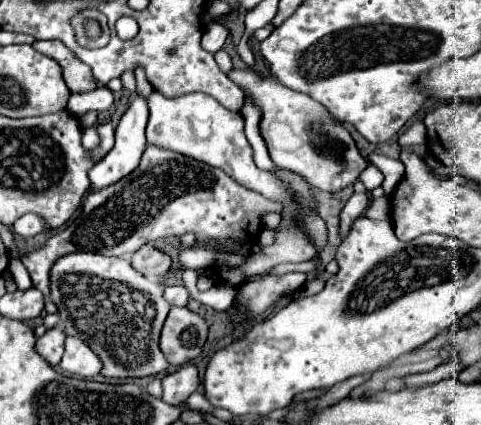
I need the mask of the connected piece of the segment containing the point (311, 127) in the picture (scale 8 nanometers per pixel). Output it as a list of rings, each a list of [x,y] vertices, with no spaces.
[[[250,68],[232,70],[230,80],[234,80],[262,108],[260,132],[266,140],[270,158],[278,168],[298,172],[310,186],[326,192],[340,192],[348,184],[354,184],[368,168],[368,162],[360,156],[352,136],[310,96],[282,86],[276,78],[262,80]]]

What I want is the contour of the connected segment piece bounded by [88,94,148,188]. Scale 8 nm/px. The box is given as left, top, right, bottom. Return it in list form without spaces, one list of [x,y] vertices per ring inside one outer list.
[[[136,94],[128,106],[128,110],[124,112],[124,116],[120,118],[120,124],[116,128],[116,144],[114,148],[108,152],[108,156],[104,160],[100,160],[98,164],[94,164],[88,172],[90,182],[94,188],[106,188],[118,180],[122,180],[124,176],[128,176],[140,162],[140,156],[144,152],[146,146],[146,136],[144,136],[144,128],[148,122],[148,106],[146,106],[146,98],[142,98],[140,94]]]

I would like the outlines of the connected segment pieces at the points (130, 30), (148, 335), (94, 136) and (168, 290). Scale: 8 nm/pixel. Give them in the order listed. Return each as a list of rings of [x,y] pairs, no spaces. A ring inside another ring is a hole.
[[[120,18],[116,22],[116,32],[118,32],[120,40],[130,40],[138,34],[138,24],[134,18]]]
[[[74,252],[60,256],[50,268],[50,298],[58,306],[58,316],[66,334],[84,340],[102,360],[102,376],[108,378],[140,378],[168,370],[168,362],[158,348],[162,324],[170,312],[170,304],[162,296],[162,284],[150,282],[136,272],[124,258],[108,258],[92,252]]]
[[[94,124],[94,126],[88,126],[88,128],[82,130],[82,146],[86,150],[90,150],[96,144],[98,144],[98,132],[96,132],[96,124]]]
[[[164,286],[164,296],[172,306],[186,306],[188,292],[184,286]]]

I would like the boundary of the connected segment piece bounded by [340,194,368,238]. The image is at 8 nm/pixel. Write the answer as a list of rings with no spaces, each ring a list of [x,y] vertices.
[[[352,194],[352,198],[346,202],[346,206],[340,212],[340,238],[344,238],[350,232],[354,220],[360,218],[366,212],[366,208],[368,208],[368,196]]]

